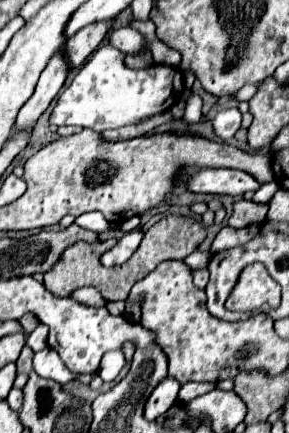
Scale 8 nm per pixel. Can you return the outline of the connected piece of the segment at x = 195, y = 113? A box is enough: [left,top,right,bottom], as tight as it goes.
[183,92,201,124]

